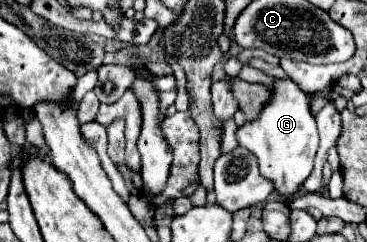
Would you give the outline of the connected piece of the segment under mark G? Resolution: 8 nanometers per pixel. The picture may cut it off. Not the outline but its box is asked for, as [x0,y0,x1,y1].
[237,80,319,198]

